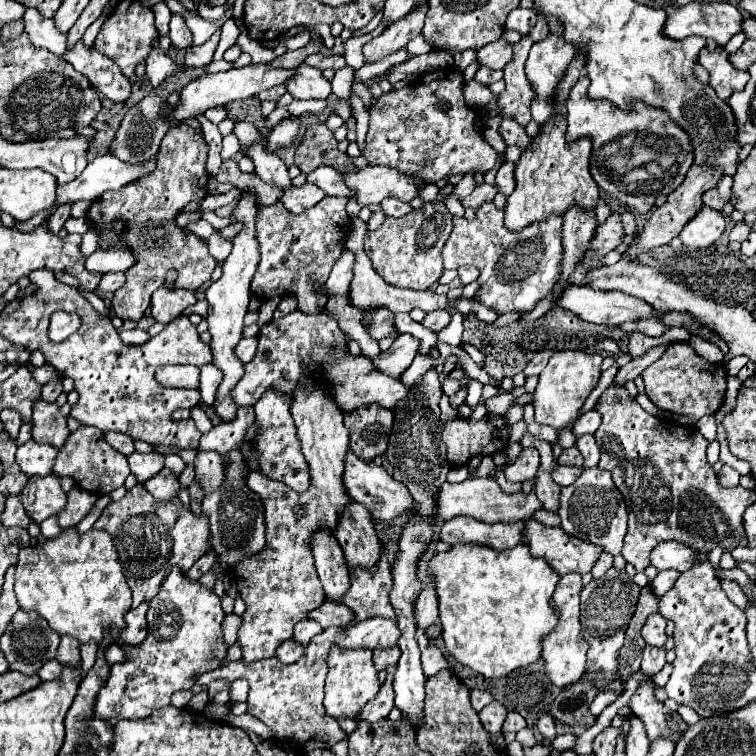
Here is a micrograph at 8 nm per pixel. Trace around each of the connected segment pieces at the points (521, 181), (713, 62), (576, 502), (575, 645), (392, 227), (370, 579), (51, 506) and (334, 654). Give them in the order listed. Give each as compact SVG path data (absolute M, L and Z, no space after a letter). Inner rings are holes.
M580 49L576 53L576 59L570 63L566 77L558 85L558 115L540 127L540 135L534 137L534 147L530 151L524 151L520 157L520 163L516 165L516 189L508 197L508 203L504 207L504 225L510 231L520 231L532 223L546 221L550 215L564 215L572 203L576 203L582 211L592 211L598 205L600 191L594 183L590 171L588 171L588 157L590 157L590 139L580 139L574 143L564 141L566 133L566 113L564 113L564 101L570 91L570 87L576 83L580 71L584 67L584 51Z
M718 47L716 51L700 51L700 65L710 73L710 85L720 95L720 99L728 99L734 91L742 91L748 83L750 75L746 71L738 71L730 63L730 55Z
M598 467L584 469L582 475L576 479L576 483L562 487L562 499L560 499L560 509L558 515L562 519L562 529L568 531L570 535L606 547L614 557L622 553L624 547L624 535L626 535L626 505L622 501L620 491L616 489L610 471L602 471ZM582 521L586 521L582 529Z
M570 573L560 577L556 591L554 591L554 609L558 613L558 625L542 637L542 659L546 667L546 675L556 687L566 687L576 683L584 675L586 665L586 651L588 643L582 637L580 629L580 591L582 591L582 579L578 573Z
M442 201L436 203L426 203L420 209L412 209L408 215L394 219L394 217L386 217L384 223L376 229L376 231L368 231L366 239L364 239L364 247L368 257L372 259L372 267L384 277L386 283L396 285L396 287L410 287L416 291L428 289L432 287L440 275L442 275L442 247L448 239L452 231L452 213L448 211L448 207Z
M386 551L382 553L382 561L372 569L350 569L350 591L340 599L356 613L356 621L364 621L368 617L386 617L397 623L394 607L390 603L390 587L392 587L392 571L386 561Z
M56 475L30 477L19 497L36 523L42 523L50 515L58 515L68 501L68 495L60 489Z
M332 647L328 655L328 677L326 677L326 699L324 707L330 717L336 721L340 719L352 719L360 721L362 707L374 699L380 691L378 671L372 665L372 653L368 649L338 649Z

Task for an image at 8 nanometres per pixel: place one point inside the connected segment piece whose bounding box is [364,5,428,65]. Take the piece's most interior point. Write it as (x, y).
(396, 36)

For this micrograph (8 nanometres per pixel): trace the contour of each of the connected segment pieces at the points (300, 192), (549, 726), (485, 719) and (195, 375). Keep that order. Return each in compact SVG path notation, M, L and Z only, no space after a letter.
M304 183L302 187L290 187L290 189L286 189L286 193L282 195L280 201L292 213L302 213L302 211L314 207L324 197L326 197L326 193L320 187L310 185L310 183Z
M544 713L540 719L538 719L538 723L536 723L536 727L538 727L538 731L548 739L548 741L554 741L556 739L556 727L554 727L554 719L550 719L548 717L548 713Z
M492 701L488 707L484 707L478 715L480 715L480 721L484 725L486 731L490 731L492 735L502 735L502 723L506 719L506 707L498 701Z
M166 365L156 371L156 379L164 387L198 389L200 387L200 369L194 365Z

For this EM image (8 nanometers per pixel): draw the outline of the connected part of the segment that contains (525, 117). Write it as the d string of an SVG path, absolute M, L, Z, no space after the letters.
M528 35L514 45L514 59L504 67L506 89L498 95L498 111L518 121L522 127L530 123L530 101L534 99L534 91L524 75L524 63L530 47L532 39Z

